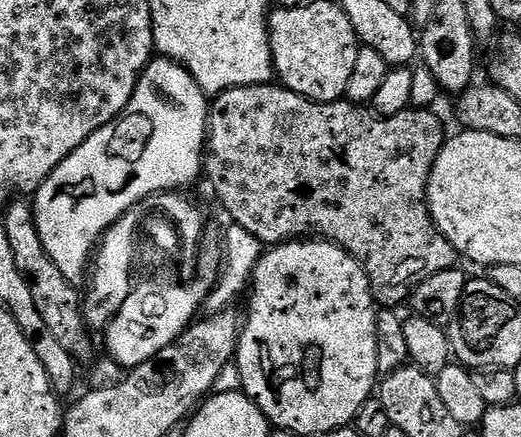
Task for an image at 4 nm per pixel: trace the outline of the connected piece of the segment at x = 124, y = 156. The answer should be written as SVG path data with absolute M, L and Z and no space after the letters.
M157 56L140 74L136 93L124 112L106 127L94 131L90 139L78 146L45 179L34 194L36 226L42 247L46 247L46 255L54 259L62 275L70 279L77 279L83 273L85 276L105 233L118 219L131 213L138 203L161 193L183 190L183 185L192 185L199 177L201 180L206 165L209 108L209 94L202 91L186 66L168 57Z

